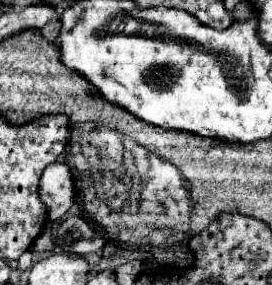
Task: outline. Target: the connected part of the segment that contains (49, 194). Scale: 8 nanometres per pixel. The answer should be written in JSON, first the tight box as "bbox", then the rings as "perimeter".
{"bbox":[39,160,75,220],"perimeter":[[[57,160],[49,164],[41,176],[39,184],[41,200],[47,206],[49,220],[59,220],[75,204],[75,174],[67,162]]]}

